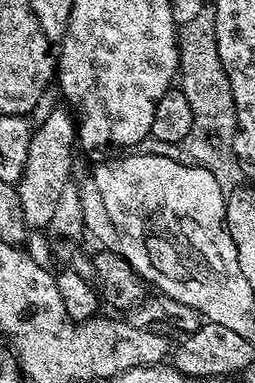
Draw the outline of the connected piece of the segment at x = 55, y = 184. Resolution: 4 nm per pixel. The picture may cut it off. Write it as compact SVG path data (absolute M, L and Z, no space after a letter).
M57 107L47 117L46 123L33 128L30 151L26 151L24 174L16 185L18 199L22 199L22 215L26 215L29 230L47 230L50 219L54 219L58 199L62 199L62 191L70 183L71 177L68 176L72 173L72 145L74 149L77 141L77 122L73 114L64 107Z

